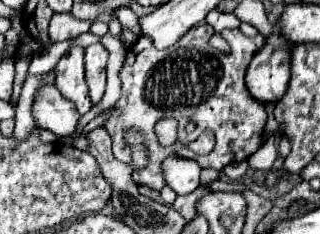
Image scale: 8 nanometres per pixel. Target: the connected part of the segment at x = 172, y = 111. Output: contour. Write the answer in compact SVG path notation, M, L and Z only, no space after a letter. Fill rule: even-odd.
M197 24L193 26L193 30L189 30L189 34L185 34L185 38L181 38L181 42L177 42L177 46L171 46L169 50L153 50L147 38L139 38L129 48L123 68L119 70L121 98L111 108L103 110L111 112L103 128L109 132L113 140L115 158L125 164L131 162L131 148L123 140L125 130L139 128L145 134L151 160L147 168L131 174L135 184L145 184L149 188L161 190L165 186L163 160L167 156L189 158L197 160L203 168L223 170L231 162L247 160L261 146L261 134L267 114L265 106L251 98L251 94L247 92L245 70L251 58L263 48L265 38L263 36L249 38L239 28L223 30L221 36L231 44L231 54L225 56L209 46L209 38L213 34L215 34L213 26ZM163 118L175 118L179 122L179 142L171 148L163 148L153 132L155 124ZM189 122L195 122L195 130L191 134L185 132L185 126ZM203 130L213 130L217 144L209 154L199 156L185 148L185 142L195 140Z

